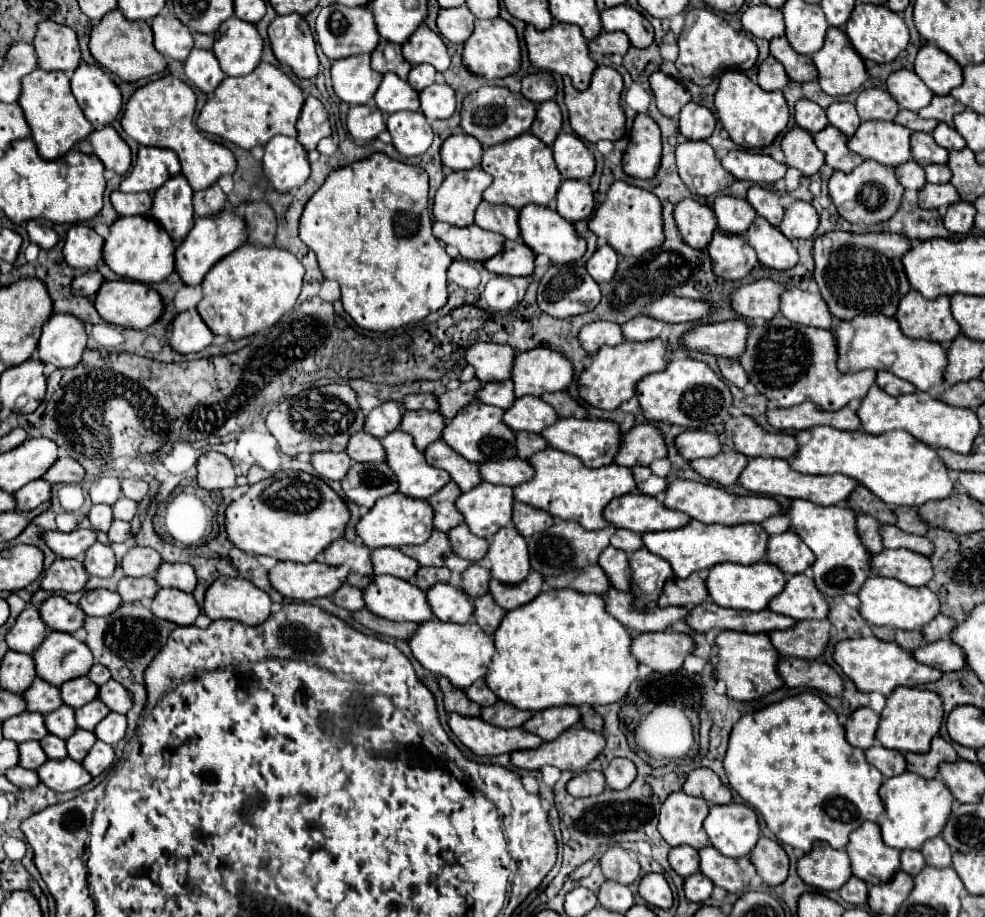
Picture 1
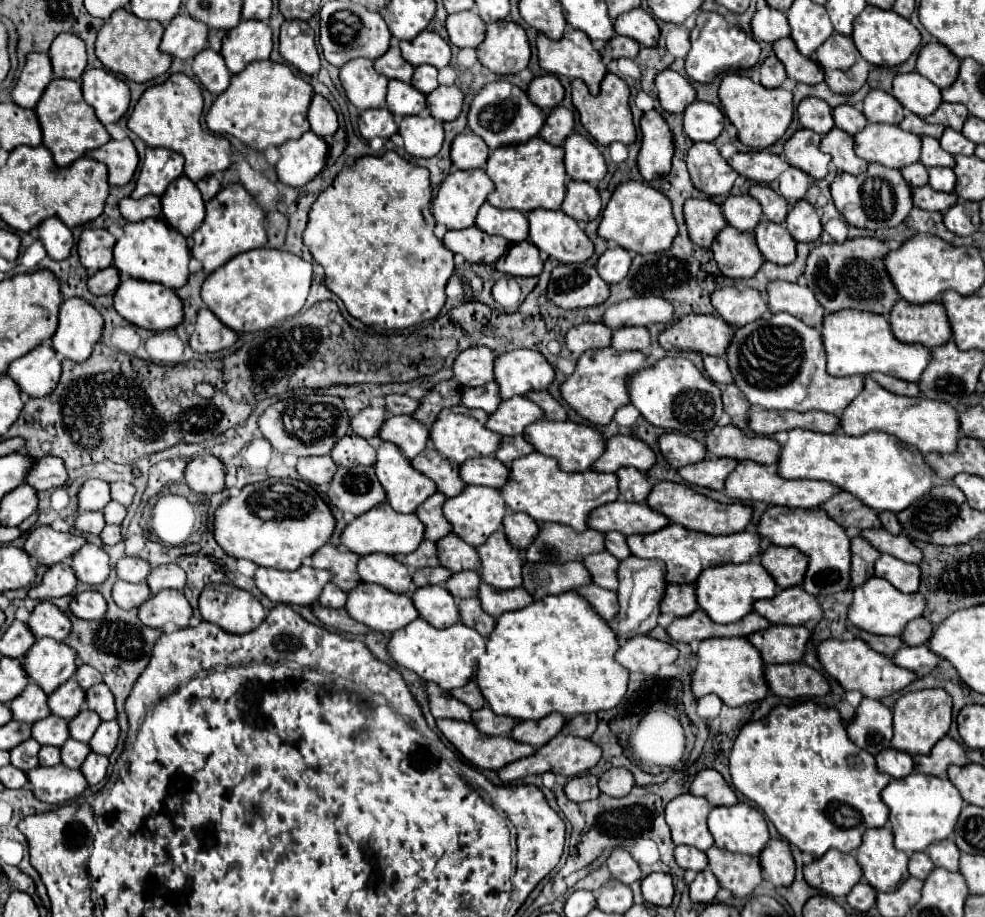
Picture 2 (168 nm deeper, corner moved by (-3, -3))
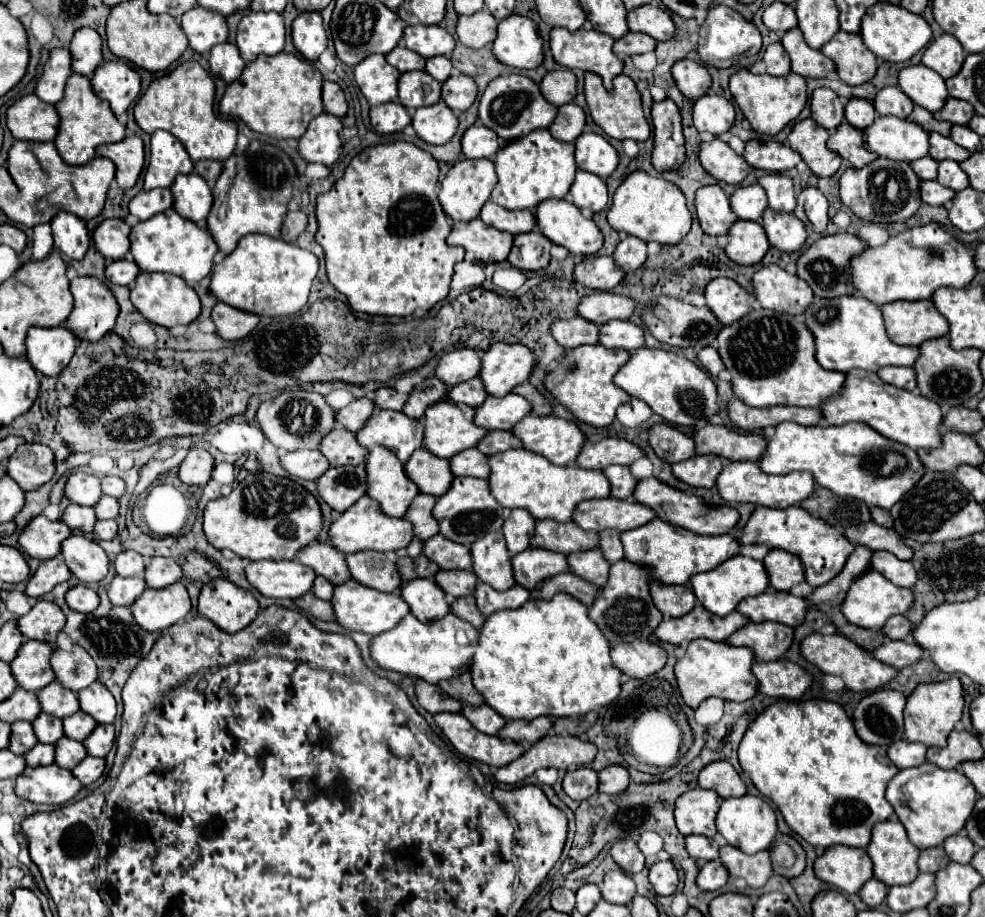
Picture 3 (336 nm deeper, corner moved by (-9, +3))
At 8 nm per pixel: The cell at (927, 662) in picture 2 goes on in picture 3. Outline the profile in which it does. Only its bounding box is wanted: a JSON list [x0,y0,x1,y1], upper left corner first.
[872,640,922,669]

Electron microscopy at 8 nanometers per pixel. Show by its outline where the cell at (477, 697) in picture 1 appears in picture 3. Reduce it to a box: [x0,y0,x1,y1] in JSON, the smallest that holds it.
[438,671,484,705]

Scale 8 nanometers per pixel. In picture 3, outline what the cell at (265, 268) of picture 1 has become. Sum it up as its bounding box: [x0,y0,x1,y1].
[210,235,316,317]

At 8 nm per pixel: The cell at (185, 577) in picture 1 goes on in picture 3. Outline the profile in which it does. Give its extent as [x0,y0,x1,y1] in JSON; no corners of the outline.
[144,557,182,589]

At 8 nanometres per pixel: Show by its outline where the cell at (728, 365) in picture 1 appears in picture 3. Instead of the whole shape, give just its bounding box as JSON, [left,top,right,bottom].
[698,347,724,375]

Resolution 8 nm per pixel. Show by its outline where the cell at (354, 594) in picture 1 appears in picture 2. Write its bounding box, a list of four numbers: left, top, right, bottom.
[320,583,346,609]

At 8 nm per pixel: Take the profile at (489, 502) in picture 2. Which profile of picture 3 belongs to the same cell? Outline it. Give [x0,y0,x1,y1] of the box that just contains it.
[432,477,504,547]

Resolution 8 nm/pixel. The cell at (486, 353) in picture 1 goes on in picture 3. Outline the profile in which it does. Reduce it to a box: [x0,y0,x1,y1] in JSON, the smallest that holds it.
[434,349,480,387]

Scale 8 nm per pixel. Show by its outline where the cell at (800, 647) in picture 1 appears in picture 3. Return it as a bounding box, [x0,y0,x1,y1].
[726,621,794,661]

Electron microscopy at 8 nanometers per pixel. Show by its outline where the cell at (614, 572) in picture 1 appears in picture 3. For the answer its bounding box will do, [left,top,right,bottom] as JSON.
[566,549,610,587]

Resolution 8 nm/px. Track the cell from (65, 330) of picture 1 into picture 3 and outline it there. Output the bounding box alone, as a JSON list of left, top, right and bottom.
[68,277,118,341]

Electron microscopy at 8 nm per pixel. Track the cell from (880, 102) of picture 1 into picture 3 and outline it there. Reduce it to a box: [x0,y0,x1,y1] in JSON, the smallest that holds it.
[874,87,914,119]

